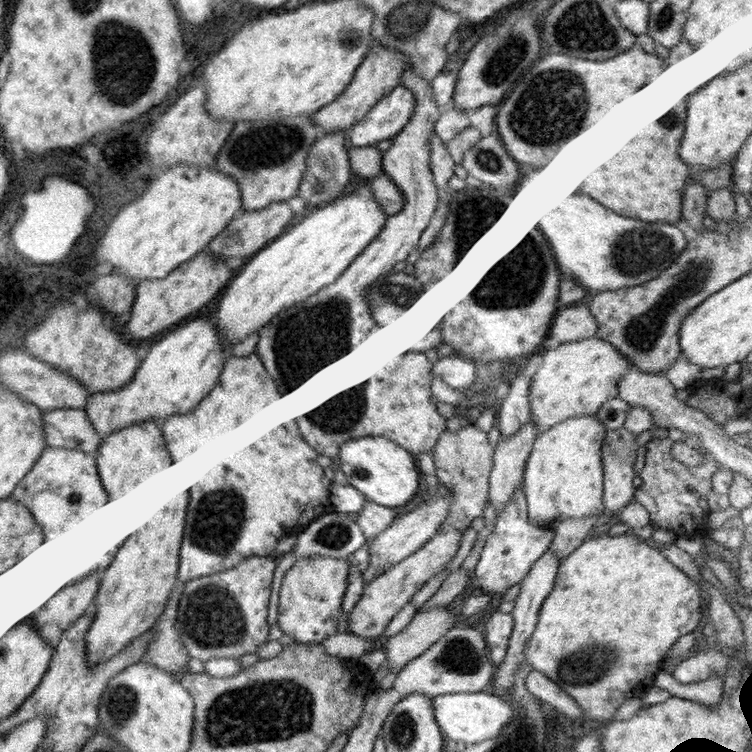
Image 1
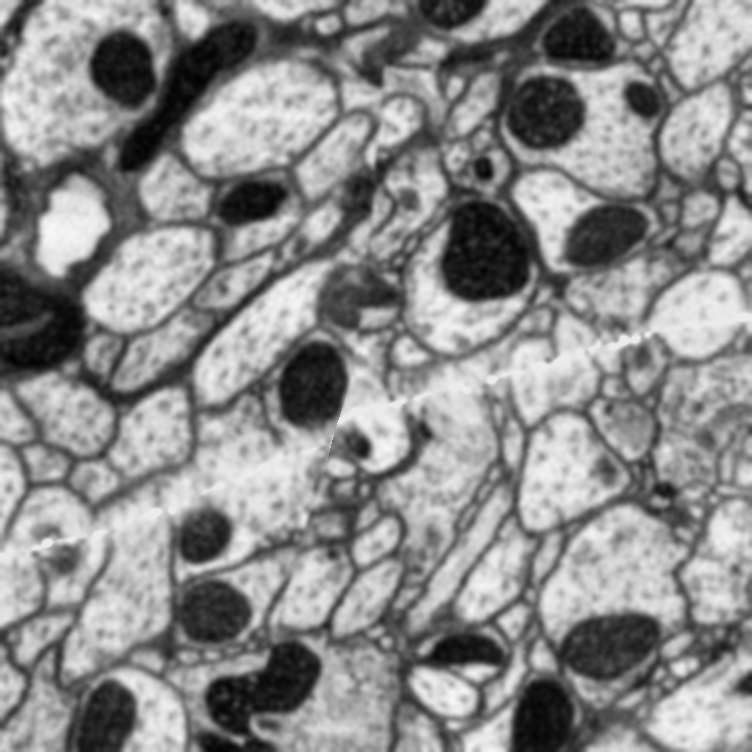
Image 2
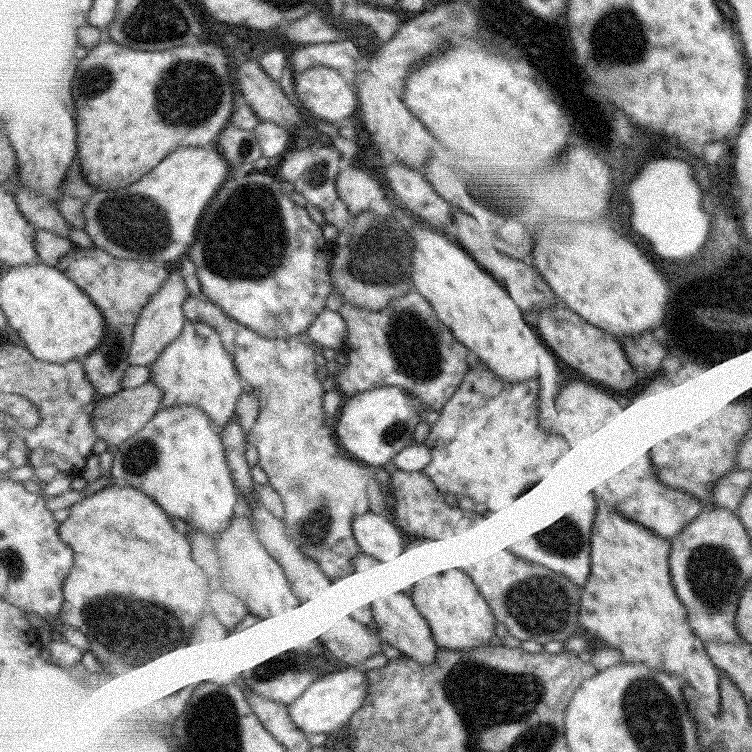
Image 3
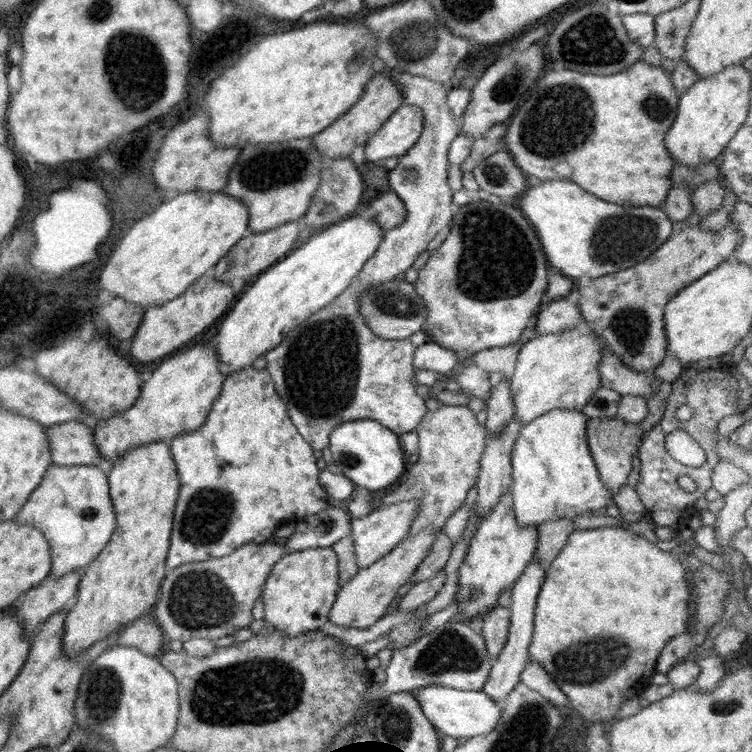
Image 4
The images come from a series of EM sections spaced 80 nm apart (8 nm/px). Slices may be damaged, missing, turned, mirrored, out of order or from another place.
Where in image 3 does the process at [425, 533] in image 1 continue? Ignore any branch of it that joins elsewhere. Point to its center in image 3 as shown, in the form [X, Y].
[377, 537]

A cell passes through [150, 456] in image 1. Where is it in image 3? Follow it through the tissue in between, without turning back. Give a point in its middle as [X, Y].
[627, 604]

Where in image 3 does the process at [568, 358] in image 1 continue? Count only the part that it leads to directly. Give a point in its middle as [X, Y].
[193, 368]

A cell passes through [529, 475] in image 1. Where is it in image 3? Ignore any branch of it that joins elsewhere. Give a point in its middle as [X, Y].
[178, 460]

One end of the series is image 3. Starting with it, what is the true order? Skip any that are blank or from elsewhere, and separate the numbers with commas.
3, 2, 4, 1

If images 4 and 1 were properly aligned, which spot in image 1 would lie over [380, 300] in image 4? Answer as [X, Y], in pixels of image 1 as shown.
[372, 290]

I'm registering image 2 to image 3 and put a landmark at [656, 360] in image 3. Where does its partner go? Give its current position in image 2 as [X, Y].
[86, 371]

